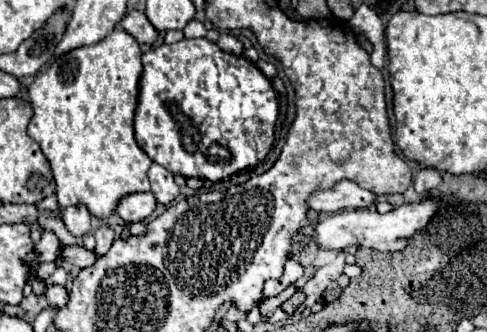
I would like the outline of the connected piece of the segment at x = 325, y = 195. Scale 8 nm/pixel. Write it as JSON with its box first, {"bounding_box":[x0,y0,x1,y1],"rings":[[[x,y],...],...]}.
{"bounding_box":[308,180,376,212],"rings":[[[342,180],[328,190],[320,190],[318,196],[308,200],[308,206],[316,212],[340,212],[340,210],[356,210],[368,208],[376,202],[376,194],[360,188],[352,180]]]}

